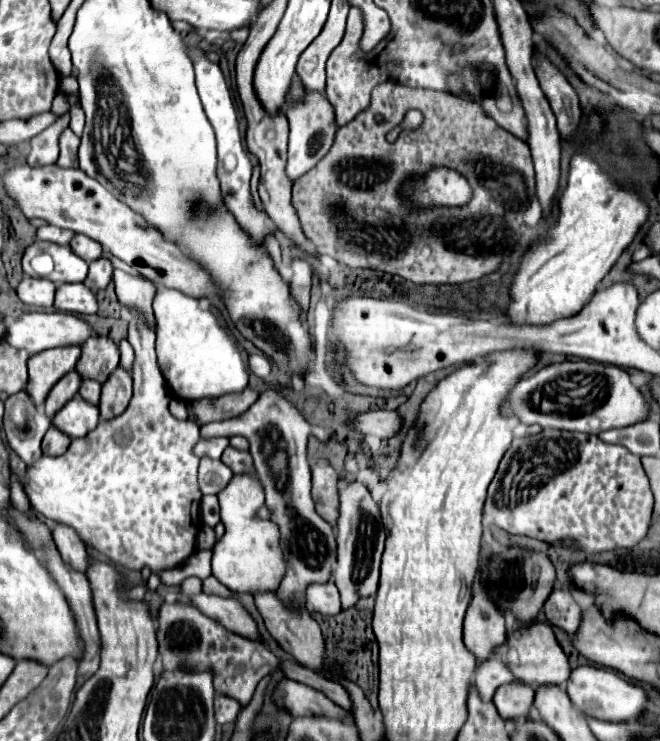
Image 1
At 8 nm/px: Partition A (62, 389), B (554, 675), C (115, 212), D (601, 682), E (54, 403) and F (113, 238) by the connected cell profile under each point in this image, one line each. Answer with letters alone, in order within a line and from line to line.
A E
B
C F
D

